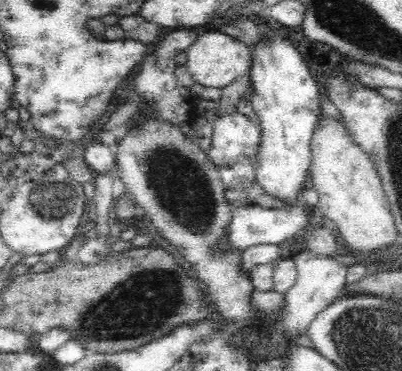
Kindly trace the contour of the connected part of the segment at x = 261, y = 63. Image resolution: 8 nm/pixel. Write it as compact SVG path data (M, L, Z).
M275 37L251 49L253 59L251 63L251 87L249 91L253 94L251 105L257 114L257 123L260 125L260 140L253 161L253 174L255 174L256 185L259 186L269 197L275 197L283 208L296 208L299 201L303 202L301 194L303 186L308 179L310 172L310 162L312 161L310 143L312 133L320 110L320 86L310 75L309 67L300 55L297 48L294 48L288 39Z

